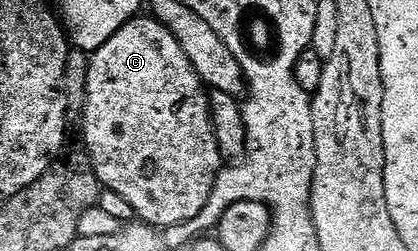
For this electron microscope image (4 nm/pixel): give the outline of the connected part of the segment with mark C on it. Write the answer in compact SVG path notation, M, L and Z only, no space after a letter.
M138 16L127 24L123 24L123 28L119 28L119 32L115 32L115 36L111 36L111 40L107 40L107 44L103 44L103 48L92 51L88 55L88 62L86 104L83 111L85 146L89 149L89 158L93 161L91 169L97 175L98 182L106 191L118 193L123 200L131 204L136 217L142 223L154 228L166 228L195 219L195 216L202 212L203 206L207 204L208 197L211 196L212 186L223 166L223 159L219 144L215 140L207 87L195 72L191 60L187 60L187 52L183 52L183 48L179 48L179 40L175 40L175 36L171 36L171 32L167 32L167 28L163 28L163 24L159 24L151 16Z

